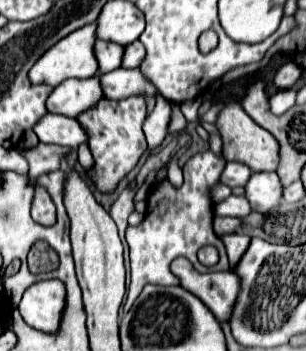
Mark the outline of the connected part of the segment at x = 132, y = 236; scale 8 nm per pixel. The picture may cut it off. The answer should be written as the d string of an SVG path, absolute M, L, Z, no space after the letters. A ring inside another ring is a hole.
M206 150L202 154L196 154L190 158L184 166L184 184L182 188L172 188L170 182L164 182L158 188L152 188L148 194L148 210L144 220L136 228L126 230L126 242L130 248L130 276L132 282L128 286L124 312L130 310L138 294L146 284L158 284L158 286L172 286L178 284L178 278L170 272L170 262L178 256L184 256L192 262L192 266L198 272L218 272L228 270L228 256L222 240L212 230L212 218L214 218L214 206L208 196L208 188L220 182L220 172L224 170L224 160L216 156L214 152ZM202 246L216 246L220 252L220 260L216 266L206 268L198 262L196 252Z

